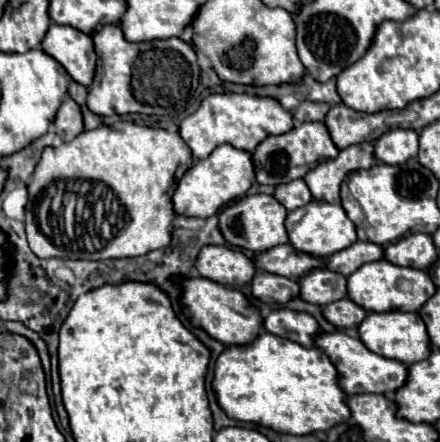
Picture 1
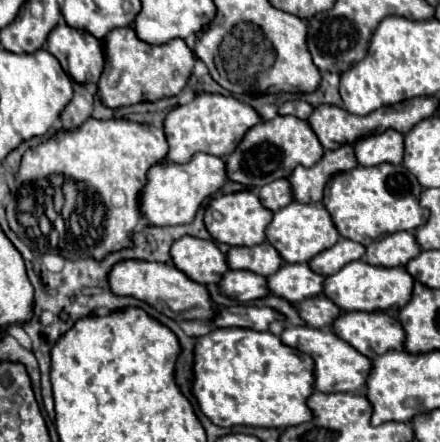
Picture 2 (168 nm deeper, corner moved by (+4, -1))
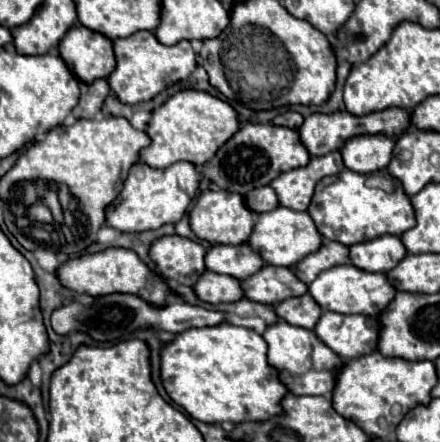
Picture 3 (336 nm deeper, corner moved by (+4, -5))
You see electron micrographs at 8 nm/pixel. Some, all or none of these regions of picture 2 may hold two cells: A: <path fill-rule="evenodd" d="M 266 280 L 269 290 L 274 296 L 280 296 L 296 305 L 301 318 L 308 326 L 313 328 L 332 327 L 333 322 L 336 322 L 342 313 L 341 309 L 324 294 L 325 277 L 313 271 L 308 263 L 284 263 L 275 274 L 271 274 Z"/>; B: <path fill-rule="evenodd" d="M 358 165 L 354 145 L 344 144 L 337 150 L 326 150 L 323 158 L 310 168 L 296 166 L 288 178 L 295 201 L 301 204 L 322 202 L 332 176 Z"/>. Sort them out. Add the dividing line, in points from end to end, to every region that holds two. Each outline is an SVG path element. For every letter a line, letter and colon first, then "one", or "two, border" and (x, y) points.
A: two, border (323, 294), (319, 293), (316, 296), (309, 297), (296, 305)
B: one

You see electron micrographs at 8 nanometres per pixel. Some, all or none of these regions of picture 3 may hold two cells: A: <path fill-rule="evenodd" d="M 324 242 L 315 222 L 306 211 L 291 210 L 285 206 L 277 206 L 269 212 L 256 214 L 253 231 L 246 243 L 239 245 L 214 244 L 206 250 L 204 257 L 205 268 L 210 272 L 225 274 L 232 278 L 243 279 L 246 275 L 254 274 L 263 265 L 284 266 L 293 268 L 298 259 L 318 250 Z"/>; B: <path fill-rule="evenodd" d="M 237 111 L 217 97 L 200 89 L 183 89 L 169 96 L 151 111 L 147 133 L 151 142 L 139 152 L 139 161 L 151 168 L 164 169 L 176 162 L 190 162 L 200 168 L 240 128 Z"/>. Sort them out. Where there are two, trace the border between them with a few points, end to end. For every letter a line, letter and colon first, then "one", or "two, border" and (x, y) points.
A: two, border (246, 242), (255, 253), (264, 264)
B: one

